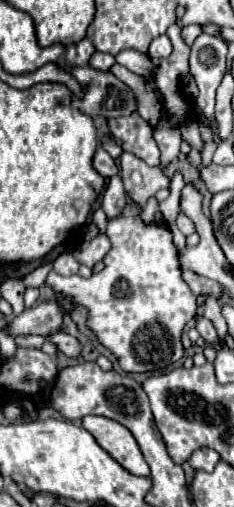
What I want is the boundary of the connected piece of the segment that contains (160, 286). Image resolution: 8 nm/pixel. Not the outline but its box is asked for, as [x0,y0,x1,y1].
[46,200,198,372]

